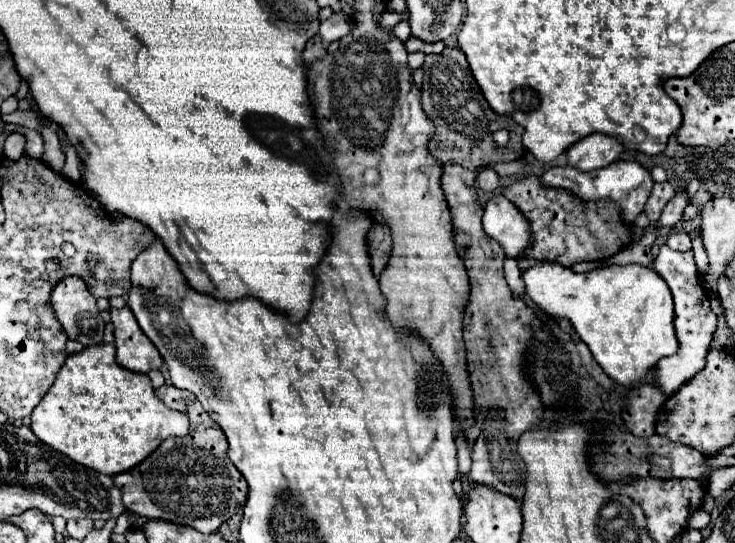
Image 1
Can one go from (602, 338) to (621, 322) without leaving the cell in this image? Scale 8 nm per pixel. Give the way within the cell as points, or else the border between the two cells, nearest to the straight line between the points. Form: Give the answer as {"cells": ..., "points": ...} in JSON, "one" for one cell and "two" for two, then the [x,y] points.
{"cells":"one","points":[[610,335]]}

